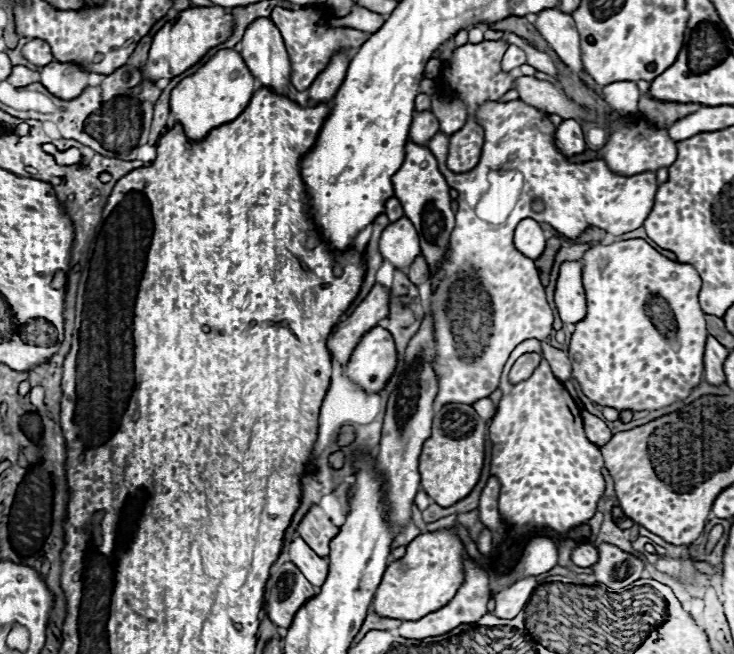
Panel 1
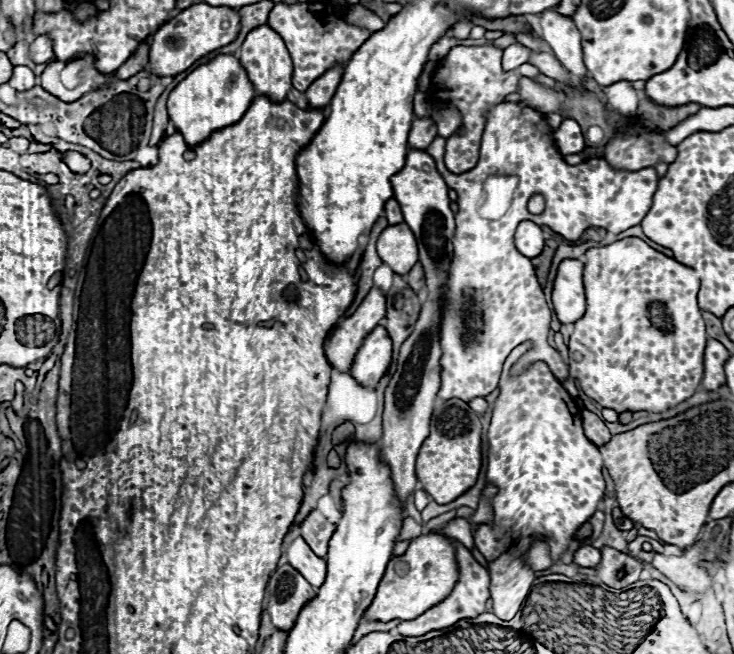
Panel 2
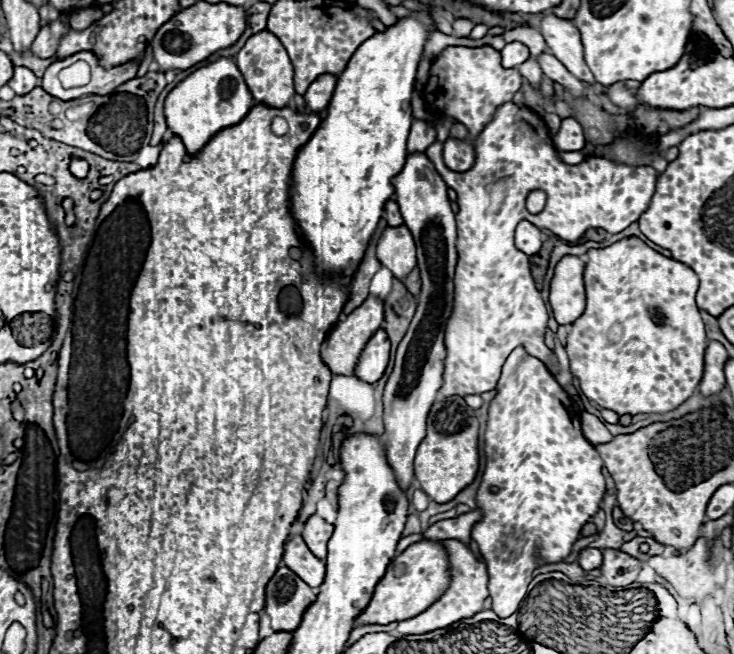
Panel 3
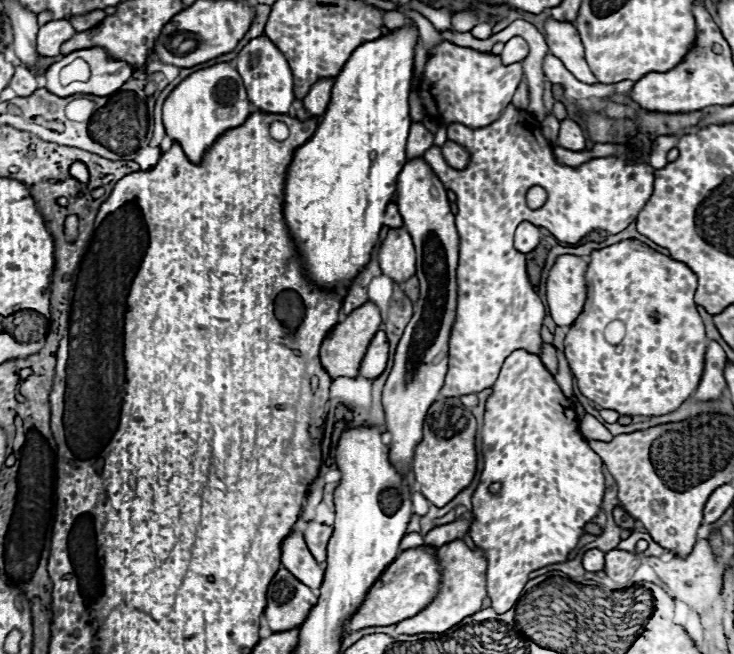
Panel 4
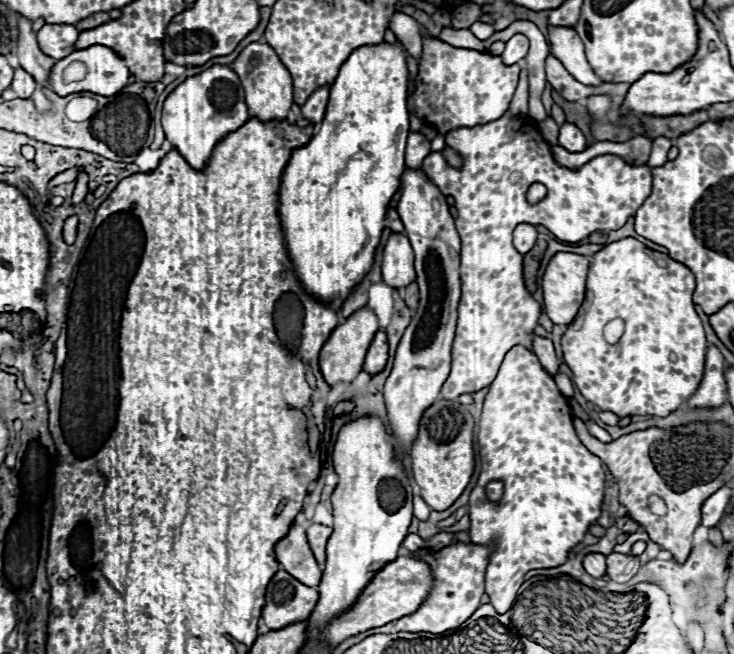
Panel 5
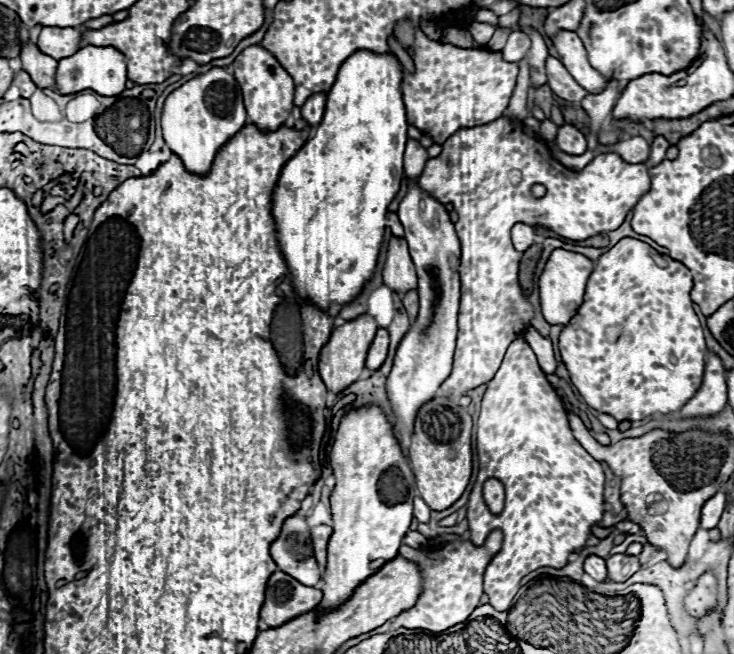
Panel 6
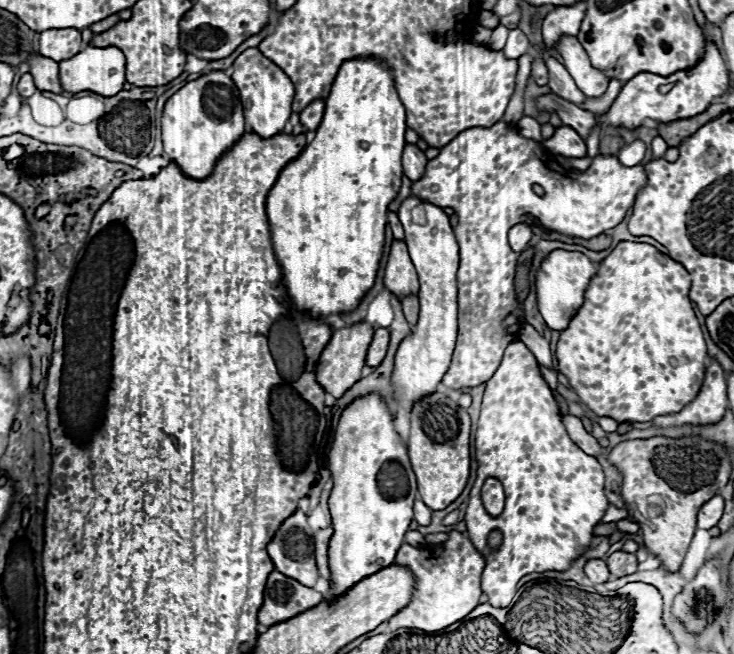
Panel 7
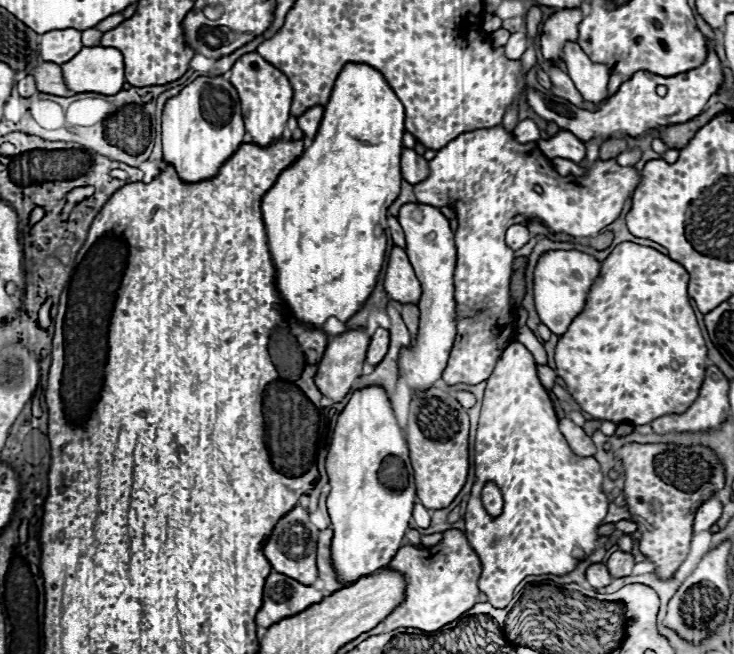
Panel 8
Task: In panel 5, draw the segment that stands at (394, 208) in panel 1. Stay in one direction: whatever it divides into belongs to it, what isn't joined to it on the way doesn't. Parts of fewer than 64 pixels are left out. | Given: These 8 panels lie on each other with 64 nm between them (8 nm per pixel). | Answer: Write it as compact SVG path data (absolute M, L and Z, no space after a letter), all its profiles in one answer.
M394 208L388 210L384 224L386 224L386 228L390 228L392 232L404 232L404 226L402 226L402 222L400 222L400 216L398 216L398 212L396 212Z

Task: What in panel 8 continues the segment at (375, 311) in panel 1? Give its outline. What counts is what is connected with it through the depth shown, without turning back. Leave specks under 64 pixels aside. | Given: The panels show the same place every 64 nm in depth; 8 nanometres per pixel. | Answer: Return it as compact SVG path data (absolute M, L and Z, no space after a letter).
M364 328L332 338L314 376L322 396L330 398L332 402L340 402L350 392L352 382L362 374L368 344L370 336L364 332Z

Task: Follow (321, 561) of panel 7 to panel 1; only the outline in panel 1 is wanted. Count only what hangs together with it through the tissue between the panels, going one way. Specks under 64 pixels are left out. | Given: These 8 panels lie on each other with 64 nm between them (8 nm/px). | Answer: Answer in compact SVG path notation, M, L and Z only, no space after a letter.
M312 506L310 512L302 518L298 524L298 534L304 538L304 542L322 558L328 556L328 544L338 534L336 526L330 522L330 518L322 512L320 506Z

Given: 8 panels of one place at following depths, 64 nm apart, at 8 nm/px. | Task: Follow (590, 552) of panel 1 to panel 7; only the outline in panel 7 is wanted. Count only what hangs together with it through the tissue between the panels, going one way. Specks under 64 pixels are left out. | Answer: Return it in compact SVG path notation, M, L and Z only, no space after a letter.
M590 560L584 570L586 570L586 576L588 576L594 584L604 584L604 582L610 580L610 572L608 572L604 560Z

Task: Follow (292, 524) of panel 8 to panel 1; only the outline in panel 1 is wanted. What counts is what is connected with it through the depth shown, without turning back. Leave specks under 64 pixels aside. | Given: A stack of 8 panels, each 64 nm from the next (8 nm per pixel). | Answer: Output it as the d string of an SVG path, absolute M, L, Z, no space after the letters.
M296 538L290 544L290 562L296 564L296 568L308 578L308 582L316 588L320 588L326 580L328 574L328 560L320 558L312 552L312 548L308 548L308 544L304 544L304 540Z

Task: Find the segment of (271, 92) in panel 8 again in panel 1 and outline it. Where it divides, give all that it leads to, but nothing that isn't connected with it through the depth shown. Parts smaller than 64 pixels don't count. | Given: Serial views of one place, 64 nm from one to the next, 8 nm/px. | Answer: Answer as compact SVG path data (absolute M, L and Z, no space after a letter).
M258 18L248 26L248 30L240 42L240 54L246 62L246 66L250 68L252 76L264 88L268 88L276 94L284 94L284 90L290 84L290 58L286 54L286 48L284 48L284 42L282 42L278 28L272 24L270 18Z

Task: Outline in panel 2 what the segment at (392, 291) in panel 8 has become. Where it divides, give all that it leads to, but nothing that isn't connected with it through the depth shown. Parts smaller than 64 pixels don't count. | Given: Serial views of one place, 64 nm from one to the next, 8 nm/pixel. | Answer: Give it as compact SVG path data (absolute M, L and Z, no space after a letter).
M406 222L382 230L378 238L378 256L400 276L412 270L412 266L418 262L418 246Z

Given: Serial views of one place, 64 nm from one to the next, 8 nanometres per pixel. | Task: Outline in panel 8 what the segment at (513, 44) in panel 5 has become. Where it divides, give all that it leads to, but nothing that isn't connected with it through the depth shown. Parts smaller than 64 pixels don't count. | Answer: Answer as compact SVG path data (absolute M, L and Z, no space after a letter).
M514 32L510 36L510 40L506 42L506 46L504 46L506 56L510 60L518 60L526 52L526 48L528 48L528 42L526 42L526 34L524 32Z

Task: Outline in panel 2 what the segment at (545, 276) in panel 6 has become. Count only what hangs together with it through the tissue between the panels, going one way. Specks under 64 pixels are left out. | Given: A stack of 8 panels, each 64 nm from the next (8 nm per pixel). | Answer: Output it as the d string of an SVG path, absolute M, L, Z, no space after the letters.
M566 258L558 266L558 274L552 288L552 304L562 324L572 324L584 316L586 298L582 286L582 268L584 262L576 258Z

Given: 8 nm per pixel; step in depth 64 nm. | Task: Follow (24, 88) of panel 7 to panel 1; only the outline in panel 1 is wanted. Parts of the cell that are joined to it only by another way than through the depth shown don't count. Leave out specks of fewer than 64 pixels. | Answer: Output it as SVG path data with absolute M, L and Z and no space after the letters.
M14 66L12 68L12 74L8 76L8 82L16 88L24 88L24 86L30 86L34 82L34 72L28 70L26 66Z

